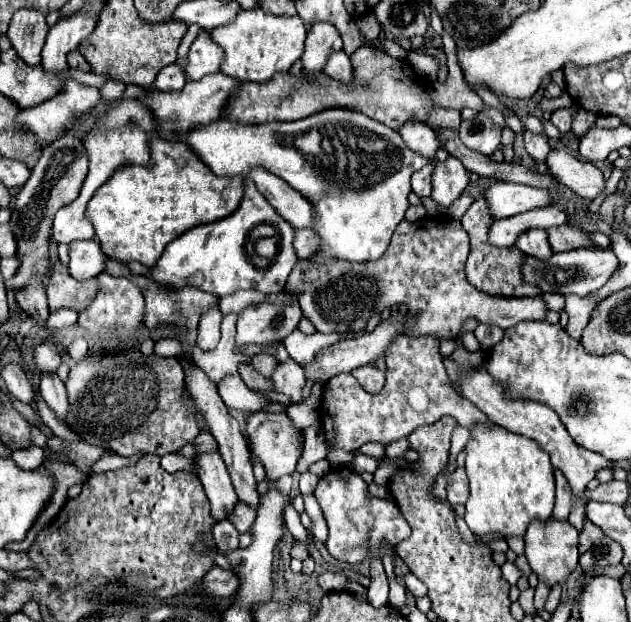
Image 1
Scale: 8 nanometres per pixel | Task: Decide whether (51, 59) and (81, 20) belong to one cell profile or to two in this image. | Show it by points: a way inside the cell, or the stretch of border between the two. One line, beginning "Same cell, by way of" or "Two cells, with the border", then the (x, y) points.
Same cell, by way of (54, 42)

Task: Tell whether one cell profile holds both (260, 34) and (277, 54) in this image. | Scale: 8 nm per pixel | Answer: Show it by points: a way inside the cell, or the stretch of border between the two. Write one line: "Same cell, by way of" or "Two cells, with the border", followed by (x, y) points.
Same cell, by way of (268, 45)

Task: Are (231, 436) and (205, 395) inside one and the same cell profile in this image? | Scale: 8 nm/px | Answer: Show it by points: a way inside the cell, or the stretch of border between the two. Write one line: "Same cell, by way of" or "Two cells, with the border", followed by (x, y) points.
Same cell, by way of (212, 406)

